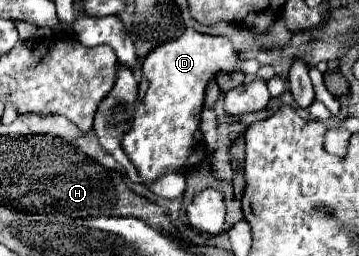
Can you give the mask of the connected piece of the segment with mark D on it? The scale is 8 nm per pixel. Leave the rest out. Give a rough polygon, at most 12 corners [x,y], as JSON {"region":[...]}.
{"region":[[187,29],[143,59],[119,103],[121,147],[145,183],[205,159],[205,85],[237,67],[225,37]]}

